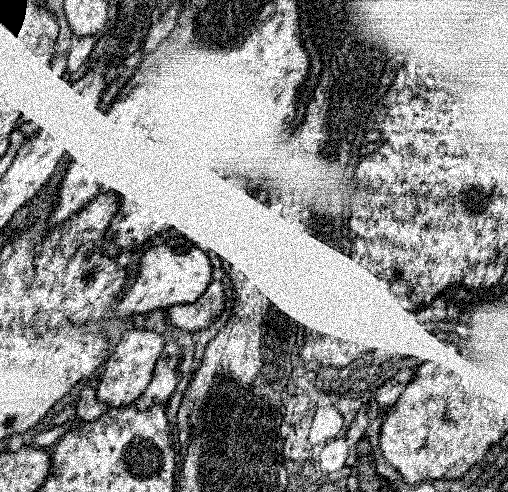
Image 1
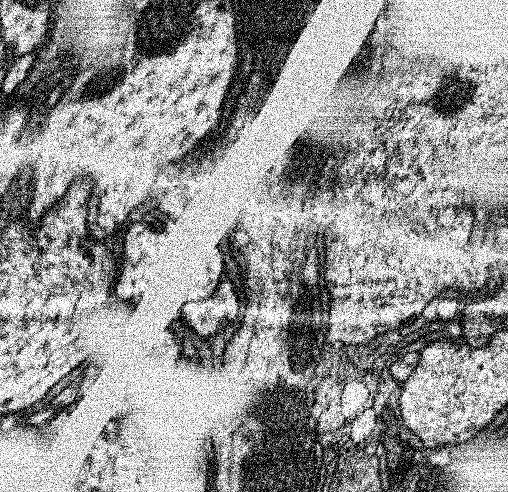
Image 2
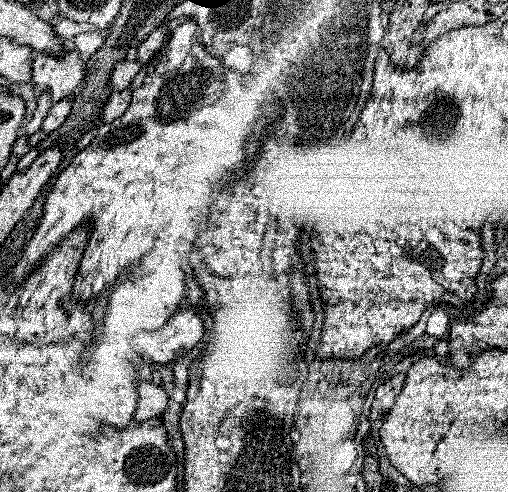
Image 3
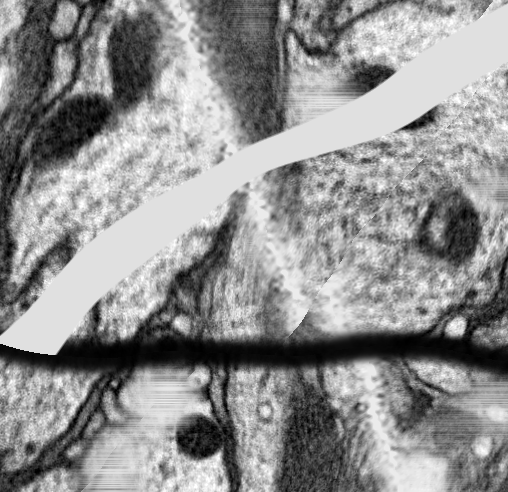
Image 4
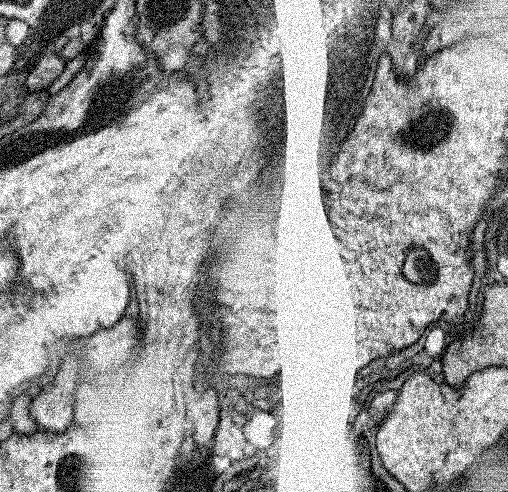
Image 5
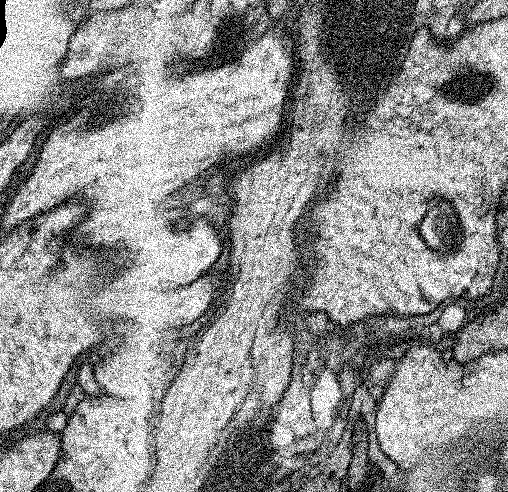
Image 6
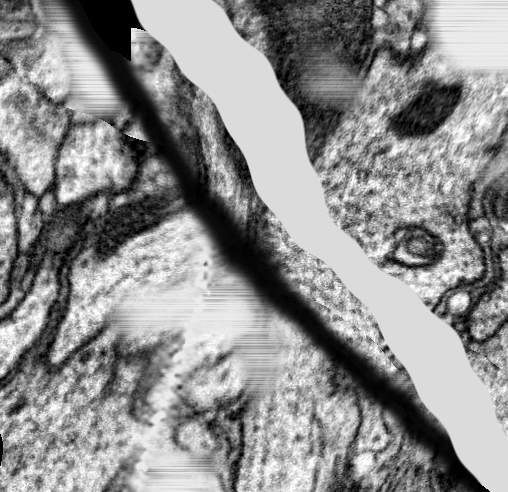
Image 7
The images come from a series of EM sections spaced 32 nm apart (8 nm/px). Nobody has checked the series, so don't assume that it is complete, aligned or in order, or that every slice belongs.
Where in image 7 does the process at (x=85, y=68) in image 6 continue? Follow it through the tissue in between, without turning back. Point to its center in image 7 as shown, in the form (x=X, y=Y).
(x=99, y=157)

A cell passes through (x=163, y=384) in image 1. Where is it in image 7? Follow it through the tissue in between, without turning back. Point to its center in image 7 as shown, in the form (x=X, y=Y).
(x=195, y=437)

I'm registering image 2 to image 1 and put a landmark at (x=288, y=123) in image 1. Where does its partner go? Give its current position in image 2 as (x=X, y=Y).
(x=212, y=135)

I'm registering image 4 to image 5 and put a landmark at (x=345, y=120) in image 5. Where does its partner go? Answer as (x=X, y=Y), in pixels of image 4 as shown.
(x=273, y=83)

